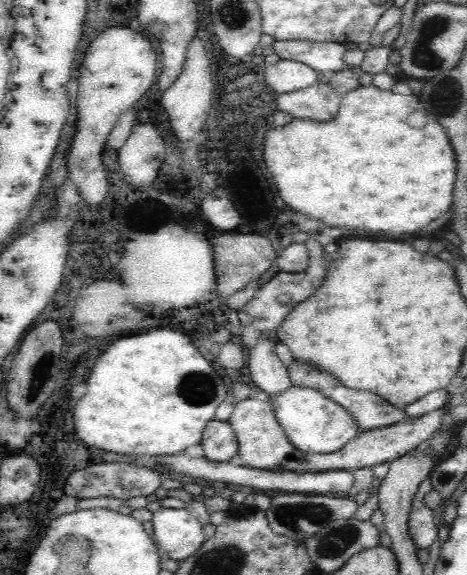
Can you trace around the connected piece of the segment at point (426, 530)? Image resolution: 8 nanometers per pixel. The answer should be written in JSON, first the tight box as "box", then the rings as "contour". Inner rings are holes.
{"box":[408,477,438,549],"contour":[[[425,477],[416,491],[410,507],[408,529],[417,549],[428,549],[437,539],[438,528],[434,522],[433,510],[424,504],[424,495],[432,491],[431,477]]]}

